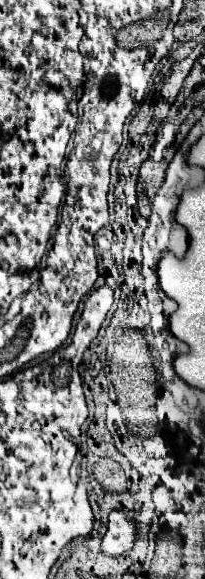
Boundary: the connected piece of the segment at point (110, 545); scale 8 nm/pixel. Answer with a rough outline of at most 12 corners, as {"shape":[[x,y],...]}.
{"shape":[[112,512],[102,552],[120,556],[134,544],[134,520]]}

